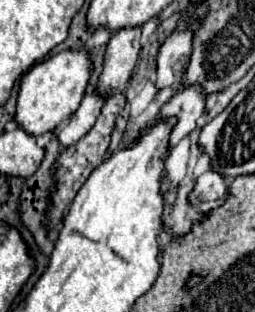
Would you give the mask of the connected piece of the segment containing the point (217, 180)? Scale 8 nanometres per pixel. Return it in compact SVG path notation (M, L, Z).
M208 170L196 180L196 186L190 194L190 202L196 204L196 200L200 202L218 200L218 198L224 200L224 196L228 196L228 178L220 176L220 172L216 170Z

